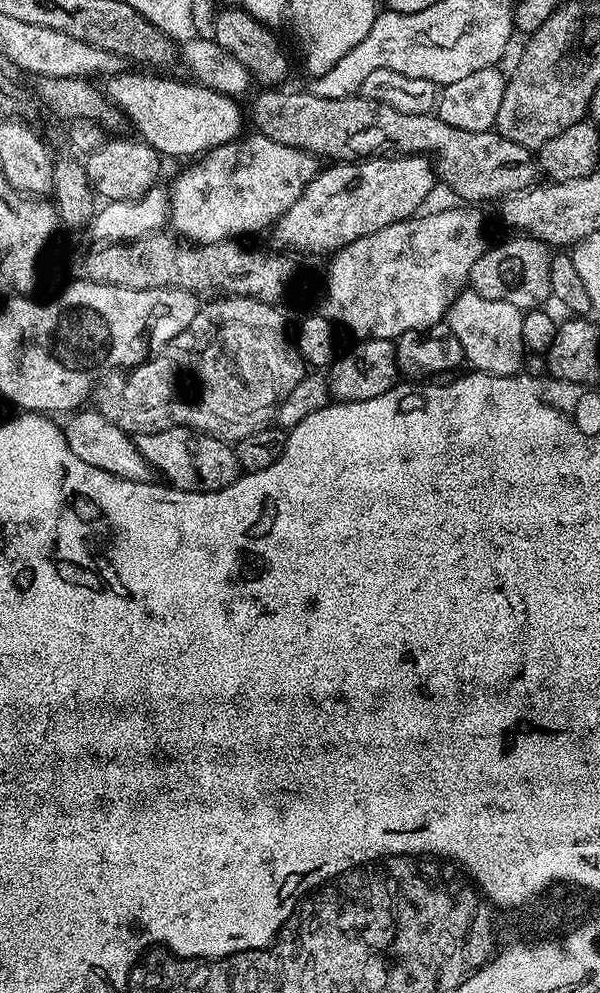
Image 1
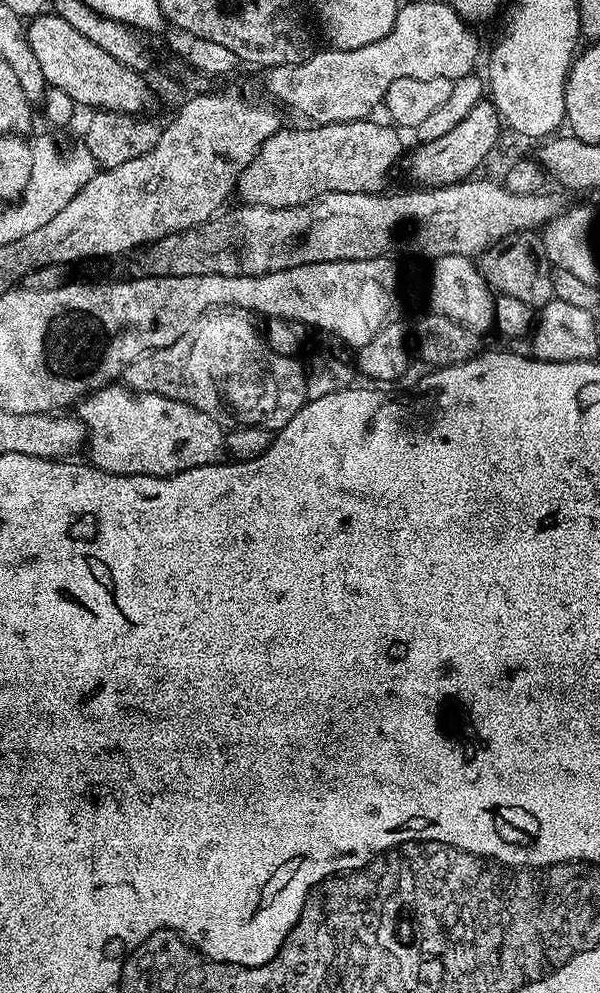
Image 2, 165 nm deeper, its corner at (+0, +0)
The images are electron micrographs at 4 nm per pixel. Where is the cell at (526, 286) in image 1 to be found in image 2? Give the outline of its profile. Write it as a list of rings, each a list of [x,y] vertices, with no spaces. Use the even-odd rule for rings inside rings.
[[[539,231],[516,232],[513,236],[505,236],[494,246],[490,246],[478,258],[480,273],[484,276],[484,281],[492,288],[493,293],[510,298],[518,298],[519,301],[529,305],[533,310],[539,310],[553,299],[552,294],[552,274],[553,264],[548,261],[546,246],[543,235]]]

